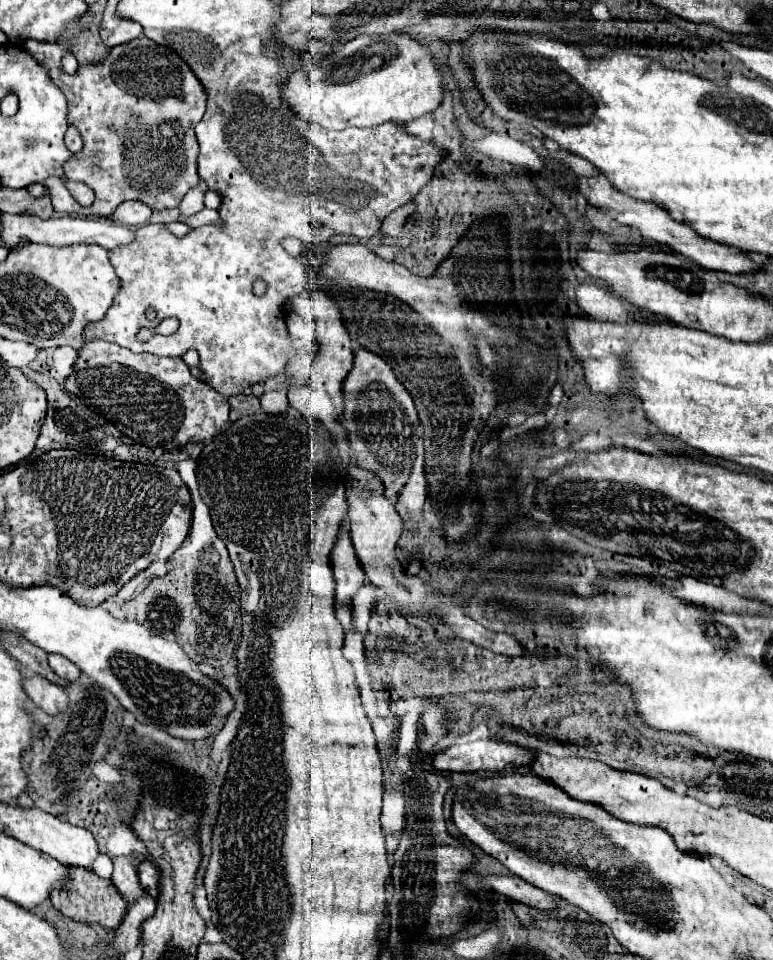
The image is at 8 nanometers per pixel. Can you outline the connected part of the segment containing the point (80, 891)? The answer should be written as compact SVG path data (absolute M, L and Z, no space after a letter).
M68 866L68 890L54 890L50 896L56 910L60 910L64 916L78 920L78 922L96 922L104 930L116 930L116 924L122 922L126 914L126 902L118 894L118 890L112 886L110 880L96 876L92 870Z

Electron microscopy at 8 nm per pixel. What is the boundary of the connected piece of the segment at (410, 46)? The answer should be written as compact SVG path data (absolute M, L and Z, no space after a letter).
M412 34L388 38L384 46L376 38L356 38L344 50L336 50L316 68L306 62L282 84L282 102L302 120L328 130L348 126L378 126L384 122L406 124L426 112L434 112L442 100L442 76L434 56L412 42Z

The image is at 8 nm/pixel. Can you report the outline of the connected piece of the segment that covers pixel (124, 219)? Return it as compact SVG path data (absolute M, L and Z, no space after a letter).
M122 202L108 220L112 224L124 224L124 226L140 226L146 224L152 216L152 210L144 206L142 202Z

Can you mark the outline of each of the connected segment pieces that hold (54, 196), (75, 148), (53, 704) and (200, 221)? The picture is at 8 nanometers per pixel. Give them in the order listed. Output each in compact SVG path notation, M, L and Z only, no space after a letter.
M58 178L58 181L50 181L46 184L50 190L51 202L54 204L56 212L64 212L64 214L86 214L86 208L83 208L69 193L66 187Z
M70 126L68 132L66 132L66 146L72 153L80 152L82 146L84 146L82 138L80 138L80 134L78 134L78 130L74 126Z
M26 672L26 676L24 676L24 692L46 714L58 714L58 712L66 710L66 706L68 706L68 696L64 694L64 690L60 686L56 686L54 682L50 682L42 676L36 676L32 672Z
M210 208L200 210L200 212L198 212L196 216L192 216L192 218L184 218L184 216L180 216L180 222L190 224L192 228L198 228L198 226L204 226L204 224L222 224L218 212L216 212L216 210L210 210Z

